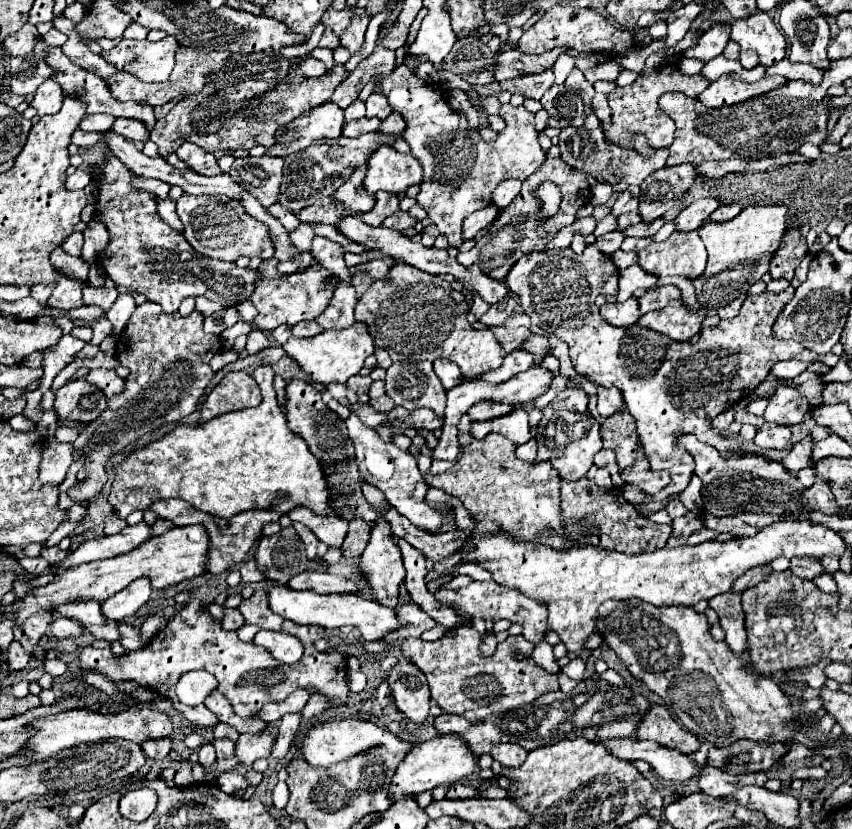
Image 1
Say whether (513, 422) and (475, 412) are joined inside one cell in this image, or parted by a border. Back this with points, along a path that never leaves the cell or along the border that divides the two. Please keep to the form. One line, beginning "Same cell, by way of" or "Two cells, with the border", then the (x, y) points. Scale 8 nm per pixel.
Two cells, with the border (471, 420), (481, 422), (494, 420), (498, 417), (503, 417), (505, 414), (511, 413), (516, 408)

